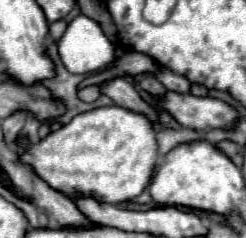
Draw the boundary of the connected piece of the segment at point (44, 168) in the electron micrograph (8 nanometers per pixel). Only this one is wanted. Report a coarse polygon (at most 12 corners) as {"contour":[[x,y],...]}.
{"contour":[[82,112],[20,152],[52,188],[110,204],[142,194],[154,124]]}

